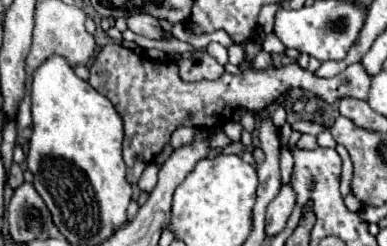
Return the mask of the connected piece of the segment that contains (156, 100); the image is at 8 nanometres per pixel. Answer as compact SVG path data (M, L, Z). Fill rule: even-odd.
M106 44L94 64L90 66L90 86L104 94L118 114L124 120L124 150L126 152L126 166L128 166L128 182L136 184L144 168L160 154L160 150L170 142L170 136L180 126L194 126L194 128L218 128L224 122L231 121L238 106L248 108L252 112L264 110L270 100L274 102L286 90L302 88L312 92L326 104L332 104L340 98L358 98L368 100L368 86L370 76L358 64L348 66L344 72L336 74L334 78L320 78L310 70L302 70L296 62L280 68L270 70L244 70L242 76L224 74L222 78L208 82L184 82L176 68L174 60L154 62L144 54L136 54L134 50L124 48L122 44Z

